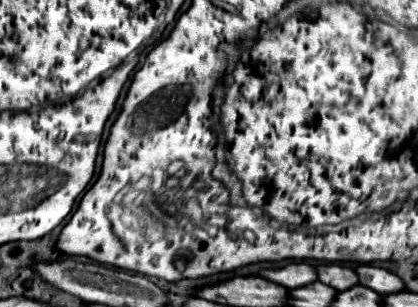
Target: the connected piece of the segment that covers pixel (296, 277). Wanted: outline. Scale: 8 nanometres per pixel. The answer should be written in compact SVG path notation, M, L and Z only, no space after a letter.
M294 262L294 264L288 264L284 268L276 268L276 270L264 270L262 276L266 280L278 282L290 290L300 288L300 286L308 286L308 284L318 280L316 268L310 264L304 264L304 262Z

